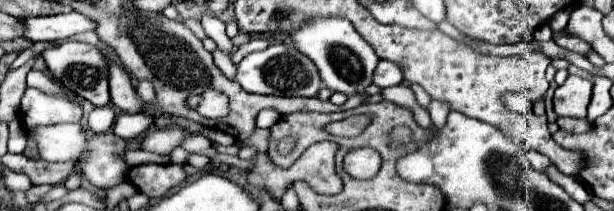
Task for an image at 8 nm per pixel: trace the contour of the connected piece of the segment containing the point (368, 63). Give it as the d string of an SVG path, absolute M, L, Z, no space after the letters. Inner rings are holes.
M312 18L288 36L292 44L316 64L322 84L332 92L360 94L366 86L372 84L372 72L380 58L368 46L368 42L356 32L352 22L344 18Z

